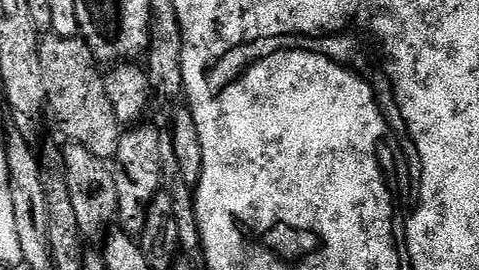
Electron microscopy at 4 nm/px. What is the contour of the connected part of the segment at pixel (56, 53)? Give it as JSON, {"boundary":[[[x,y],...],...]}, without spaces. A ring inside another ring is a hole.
{"boundary":[[[45,35],[37,50],[39,67],[43,67],[45,99],[62,131],[74,141],[74,146],[85,149],[92,157],[116,158],[123,126],[117,120],[115,107],[111,107],[111,99],[107,99],[103,69],[89,44],[80,36]]]}

